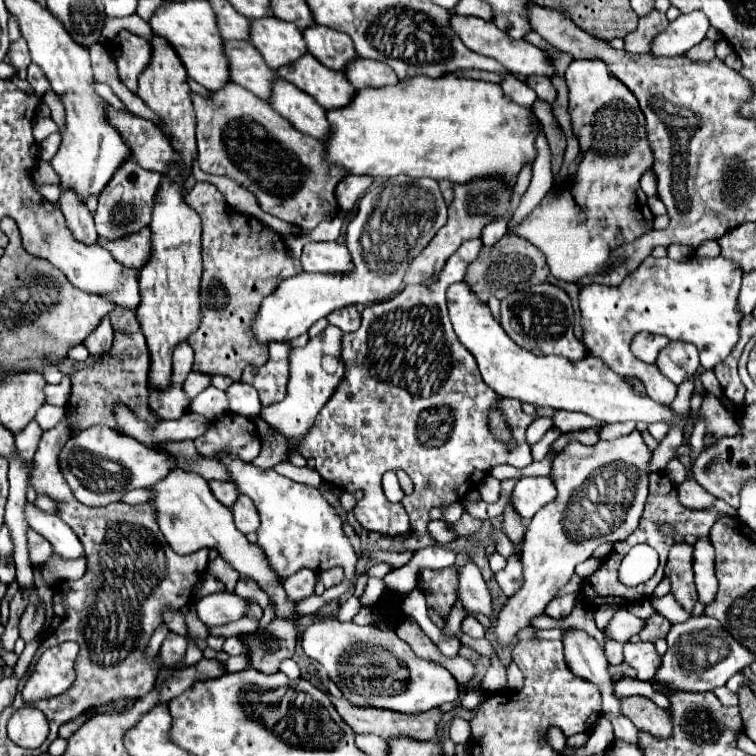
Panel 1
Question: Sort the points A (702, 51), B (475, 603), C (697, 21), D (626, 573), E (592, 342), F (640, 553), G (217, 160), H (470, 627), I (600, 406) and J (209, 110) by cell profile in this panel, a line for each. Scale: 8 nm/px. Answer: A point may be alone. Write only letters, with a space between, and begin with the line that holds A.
A
B
C
D F
E
G J
H
I

